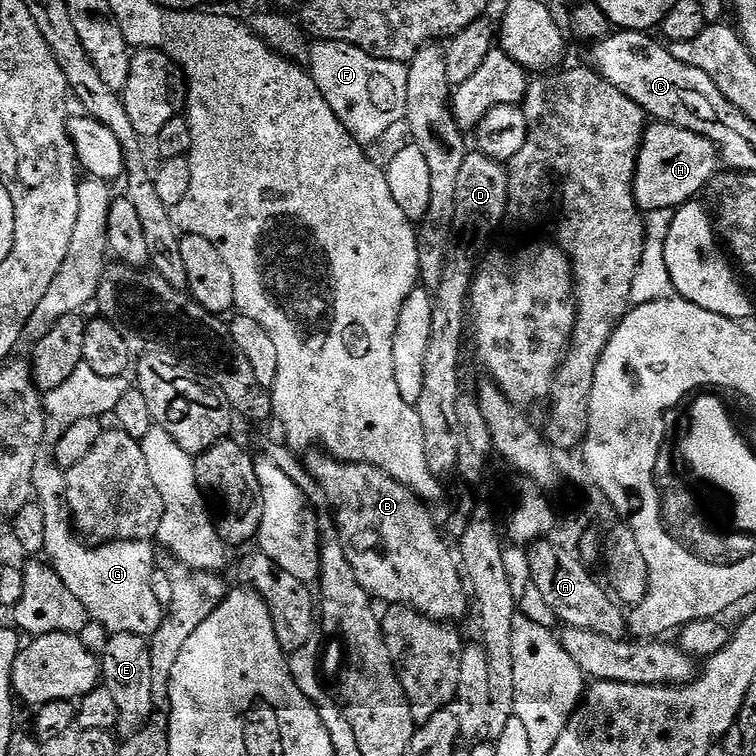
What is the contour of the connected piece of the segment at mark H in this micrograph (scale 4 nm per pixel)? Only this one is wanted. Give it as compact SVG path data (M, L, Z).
M652 122L644 129L644 136L640 139L640 149L636 154L636 172L632 175L632 197L641 213L647 214L654 210L673 210L681 204L695 201L696 196L707 187L712 177L717 175L718 153L714 145L706 138L694 134L690 130L682 130L673 124Z

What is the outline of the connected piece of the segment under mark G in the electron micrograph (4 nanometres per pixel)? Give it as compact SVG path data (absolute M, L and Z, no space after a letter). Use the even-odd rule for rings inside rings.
M37 459L32 475L32 490L35 503L40 505L44 519L44 550L43 555L47 563L57 572L59 578L66 584L82 606L88 611L91 619L97 620L105 627L109 634L125 632L145 638L152 637L163 620L165 605L156 597L152 589L152 563L156 556L152 553L152 544L147 540L110 540L93 546L85 542L74 531L71 513L66 499L66 472L56 467L51 459Z

